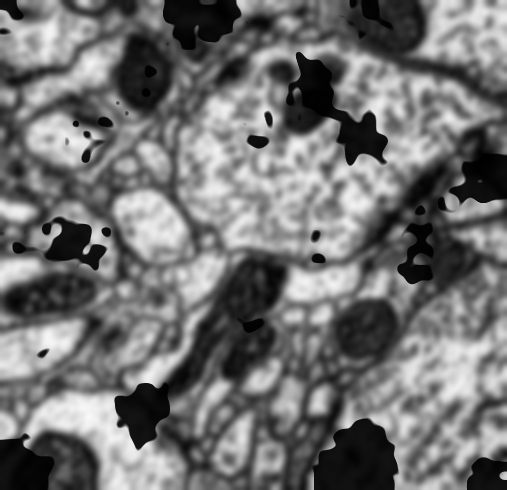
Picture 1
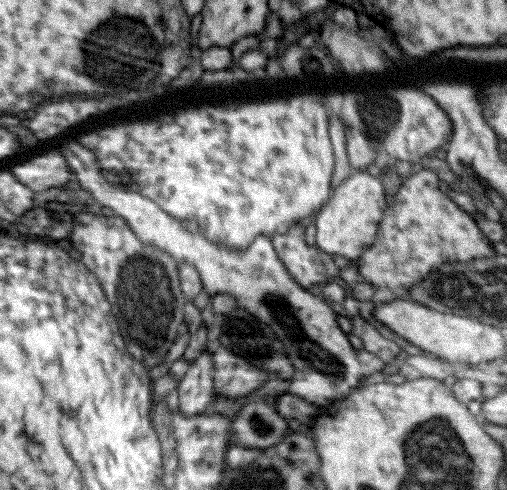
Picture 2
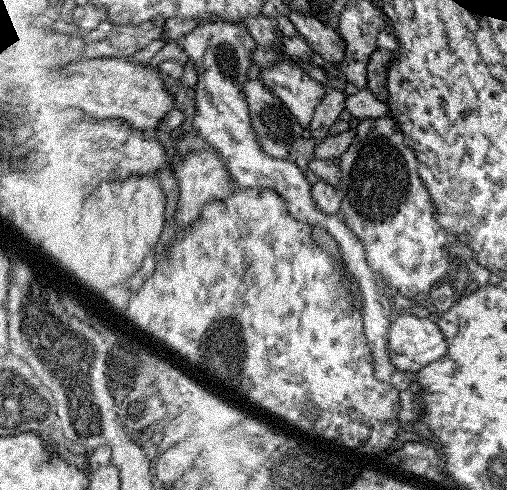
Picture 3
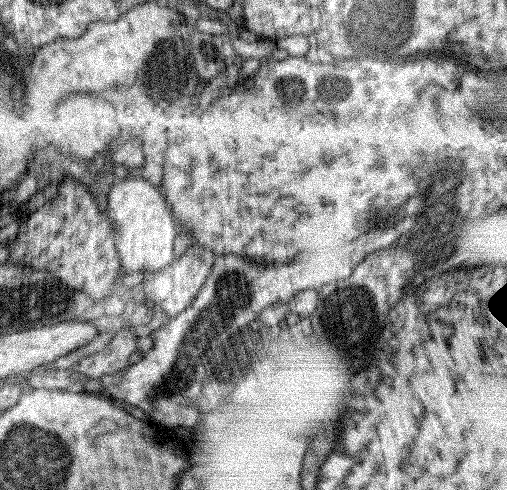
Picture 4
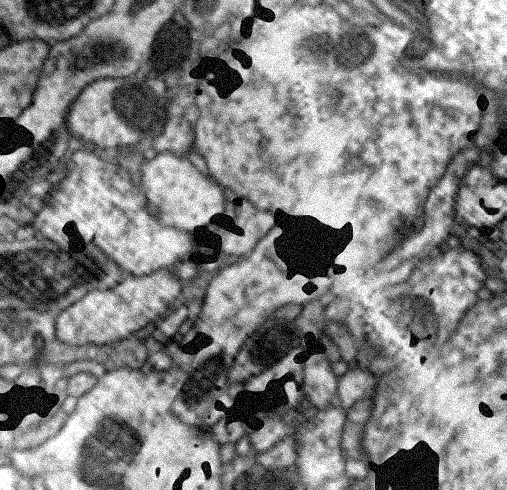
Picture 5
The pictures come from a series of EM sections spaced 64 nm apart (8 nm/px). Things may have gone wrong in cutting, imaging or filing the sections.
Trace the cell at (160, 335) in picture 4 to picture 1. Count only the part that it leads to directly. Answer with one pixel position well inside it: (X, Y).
(257, 287)

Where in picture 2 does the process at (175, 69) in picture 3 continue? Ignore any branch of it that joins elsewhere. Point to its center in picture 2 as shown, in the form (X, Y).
(376, 345)

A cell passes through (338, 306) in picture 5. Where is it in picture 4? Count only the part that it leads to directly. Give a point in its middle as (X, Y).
(301, 332)

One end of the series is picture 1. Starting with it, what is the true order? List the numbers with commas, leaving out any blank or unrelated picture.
1, 4, 2, 5, 3

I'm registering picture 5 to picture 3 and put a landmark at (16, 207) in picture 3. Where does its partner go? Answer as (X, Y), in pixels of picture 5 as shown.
(55, 214)

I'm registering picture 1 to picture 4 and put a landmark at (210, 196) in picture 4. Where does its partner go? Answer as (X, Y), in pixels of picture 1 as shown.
(221, 202)

